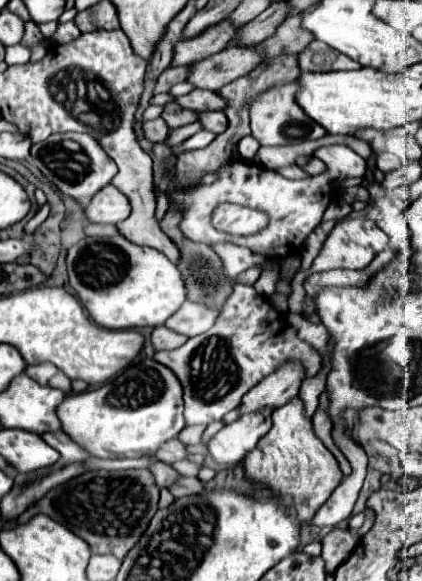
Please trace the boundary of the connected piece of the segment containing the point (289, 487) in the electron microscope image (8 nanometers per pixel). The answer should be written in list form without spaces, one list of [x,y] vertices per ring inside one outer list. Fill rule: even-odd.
[[[299,397],[273,411],[271,431],[257,443],[251,453],[245,455],[243,471],[249,481],[269,487],[273,493],[289,495],[293,499],[293,509],[299,523],[311,523],[317,509],[329,499],[329,495],[343,479],[337,459],[317,439],[313,425],[305,419],[303,401]]]

